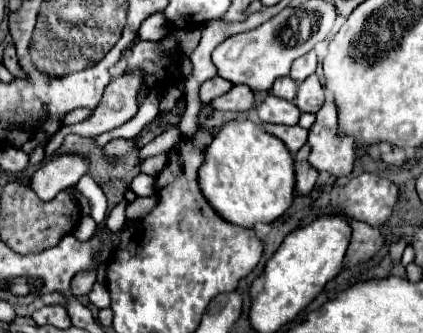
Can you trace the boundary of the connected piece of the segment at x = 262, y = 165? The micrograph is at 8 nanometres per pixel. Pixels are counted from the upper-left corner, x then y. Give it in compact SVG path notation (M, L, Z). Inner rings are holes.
M250 119L226 121L214 135L212 143L204 149L204 163L198 171L198 185L206 201L226 221L240 225L240 227L252 227L256 223L272 223L292 205L294 157L290 155L286 145L282 145L282 141L278 141L274 135L266 133L260 123L254 123Z

